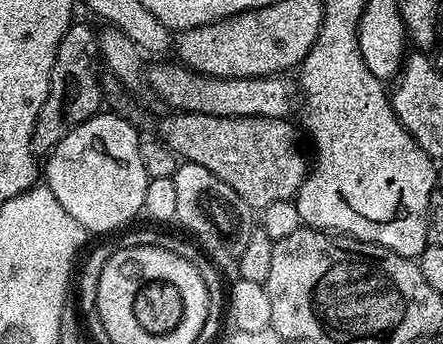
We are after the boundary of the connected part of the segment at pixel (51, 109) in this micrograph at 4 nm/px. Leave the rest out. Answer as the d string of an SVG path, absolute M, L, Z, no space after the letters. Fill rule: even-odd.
M73 24L62 36L58 44L58 52L54 56L54 68L50 72L50 88L46 96L46 104L42 104L42 112L38 112L36 123L32 129L32 150L38 156L47 156L53 148L78 124L90 120L101 113L102 82L96 79L92 71L92 57L96 58L97 31L88 26Z

